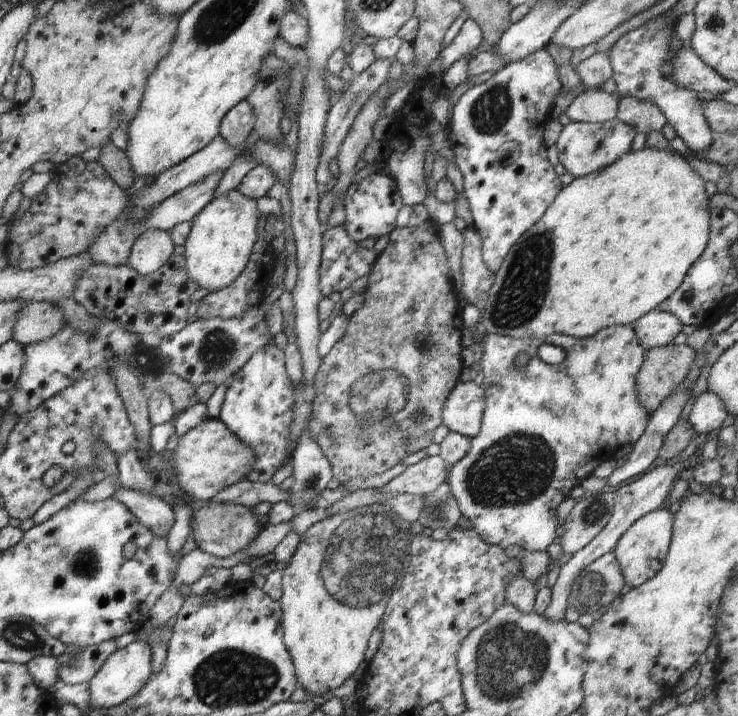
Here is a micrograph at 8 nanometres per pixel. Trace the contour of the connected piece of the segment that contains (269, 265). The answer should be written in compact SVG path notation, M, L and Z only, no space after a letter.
M261 215L258 220L258 239L244 272L232 282L232 286L226 286L226 288L222 288L222 290L211 292L202 298L196 312L198 319L240 318L240 314L244 314L246 310L261 305L265 290L270 285L270 278L274 273L275 264L278 260L278 258L274 256L274 250L270 248L270 244L266 244L264 238L262 238L262 230L264 230L265 224L266 216Z

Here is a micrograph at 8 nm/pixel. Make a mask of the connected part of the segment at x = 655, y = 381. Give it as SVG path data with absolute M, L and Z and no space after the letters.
M671 343L646 350L644 363L638 374L636 374L636 394L638 394L638 402L648 412L649 417L658 410L662 400L668 398L684 382L690 371L690 366L695 360L695 356L695 350L686 344Z

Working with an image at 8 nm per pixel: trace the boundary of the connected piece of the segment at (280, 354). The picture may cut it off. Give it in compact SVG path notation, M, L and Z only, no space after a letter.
M274 341L266 344L252 354L252 358L227 382L228 391L218 419L232 434L236 434L238 440L244 442L244 446L254 450L254 464L244 480L270 483L274 474L286 465L284 460L293 453L290 452L290 424L294 420L296 392L286 371L284 350Z

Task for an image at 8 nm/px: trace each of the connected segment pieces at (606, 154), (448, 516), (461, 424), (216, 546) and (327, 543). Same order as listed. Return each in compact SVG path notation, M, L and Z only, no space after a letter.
M614 119L604 123L570 122L562 128L556 148L560 164L574 178L584 178L602 168L608 168L618 158L632 151L636 130L620 120Z
M447 481L440 484L440 487L432 494L424 496L424 508L418 518L424 528L452 530L458 526L461 519L462 514Z
M458 382L442 408L442 422L448 431L465 438L478 435L485 410L484 389L475 382Z
M218 502L202 506L200 510L194 512L191 521L192 538L198 549L219 558L234 556L236 552L248 548L248 544L252 544L252 540L258 538L261 529L255 514L248 507Z
M382 504L359 507L345 514L326 518L308 530L316 530L318 542L301 540L282 570L283 642L294 664L299 687L309 696L326 696L354 675L368 648L370 636L379 626L390 596L402 584L410 566L412 526L400 514L394 514Z

